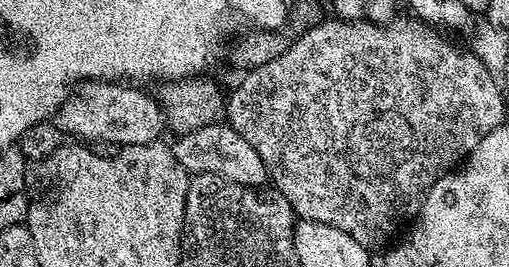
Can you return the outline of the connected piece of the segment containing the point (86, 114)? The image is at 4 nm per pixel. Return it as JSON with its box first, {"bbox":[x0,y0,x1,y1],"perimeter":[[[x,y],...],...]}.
{"bbox":[53,82,167,148],"perimeter":[[[92,82],[79,95],[68,97],[67,103],[60,108],[53,122],[64,135],[72,134],[72,139],[82,140],[87,144],[108,142],[120,148],[124,146],[144,146],[150,142],[158,142],[164,137],[163,130],[167,126],[167,117],[163,115],[163,107],[154,97],[146,94],[146,89],[135,84],[118,84],[115,82]]]}

